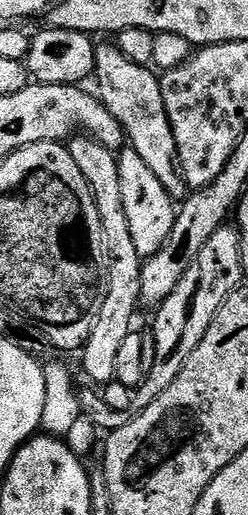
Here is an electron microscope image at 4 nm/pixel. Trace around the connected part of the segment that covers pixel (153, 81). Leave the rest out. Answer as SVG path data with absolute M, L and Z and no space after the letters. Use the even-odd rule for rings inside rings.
M108 41L101 42L96 48L95 83L98 98L110 113L114 113L118 125L124 130L127 146L135 149L138 157L146 161L154 177L162 181L162 189L166 189L174 201L187 199L190 188L184 180L182 161L178 161L178 141L174 141L174 129L170 129L166 101L162 101L160 75L151 66L134 65L126 53L117 49L115 42Z

